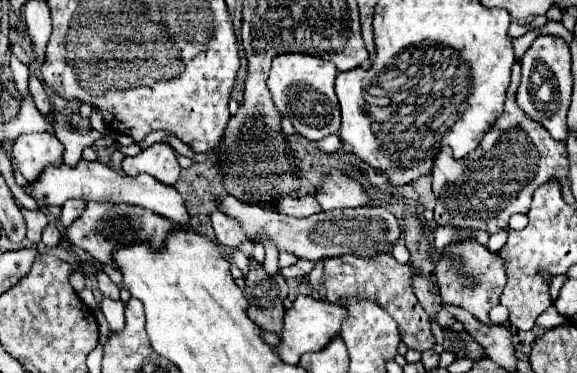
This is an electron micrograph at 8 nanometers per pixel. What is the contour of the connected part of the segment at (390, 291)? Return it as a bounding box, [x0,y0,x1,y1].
[324,254,436,352]

